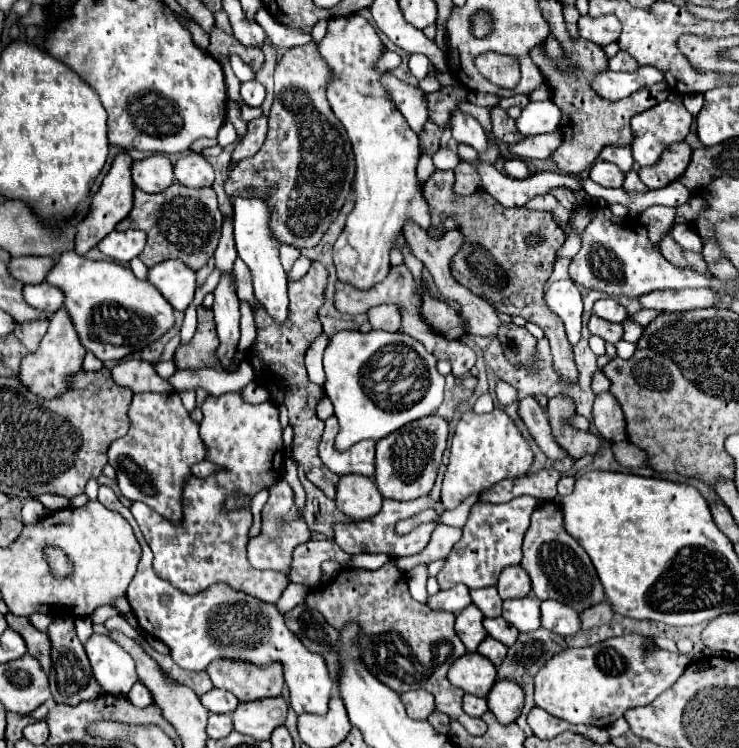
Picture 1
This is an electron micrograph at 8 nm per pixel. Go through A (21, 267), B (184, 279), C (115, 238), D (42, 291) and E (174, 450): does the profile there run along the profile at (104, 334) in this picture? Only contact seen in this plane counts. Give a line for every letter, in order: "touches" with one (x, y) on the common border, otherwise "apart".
A: touches (50, 269)
B: touches (160, 293)
C: touches (116, 261)
D: touches (58, 289)
E: apart

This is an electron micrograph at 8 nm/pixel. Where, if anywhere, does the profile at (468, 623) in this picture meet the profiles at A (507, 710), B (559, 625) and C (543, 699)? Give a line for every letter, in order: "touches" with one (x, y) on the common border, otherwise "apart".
A: apart
B: apart
C: apart

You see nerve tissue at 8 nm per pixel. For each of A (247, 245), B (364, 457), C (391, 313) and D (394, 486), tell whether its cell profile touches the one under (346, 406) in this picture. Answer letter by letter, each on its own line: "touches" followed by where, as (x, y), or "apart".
A: apart
B: touches (349, 447)
C: touches (386, 330)
D: touches (405, 425)

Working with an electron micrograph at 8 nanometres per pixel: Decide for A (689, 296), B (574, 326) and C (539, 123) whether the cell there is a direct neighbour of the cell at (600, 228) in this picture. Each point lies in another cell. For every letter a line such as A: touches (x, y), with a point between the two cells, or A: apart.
A: touches (675, 288)
B: touches (573, 282)
C: apart

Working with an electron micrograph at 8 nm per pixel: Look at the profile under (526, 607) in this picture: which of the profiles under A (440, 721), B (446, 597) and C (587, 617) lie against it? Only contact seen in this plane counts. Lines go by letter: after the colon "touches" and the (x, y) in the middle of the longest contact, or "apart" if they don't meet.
A: apart
B: apart
C: apart

